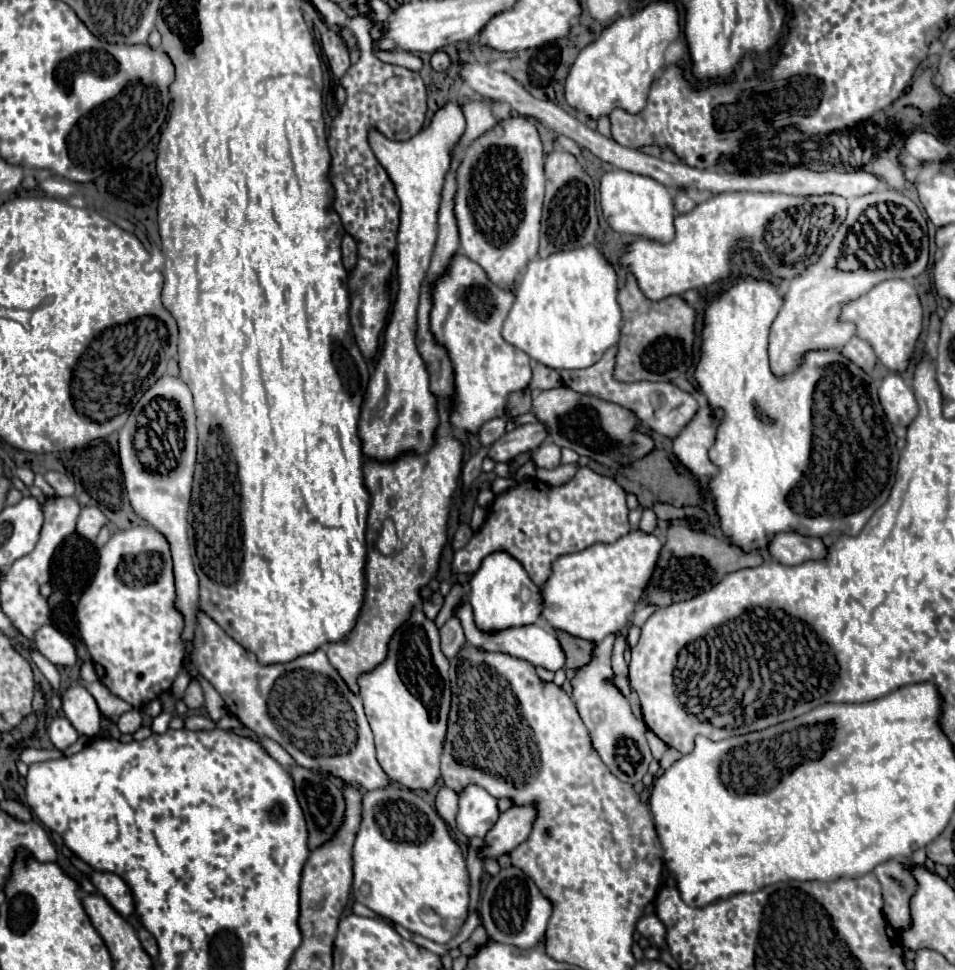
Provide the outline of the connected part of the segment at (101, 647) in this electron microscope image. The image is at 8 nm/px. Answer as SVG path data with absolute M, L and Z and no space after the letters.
M132 527L114 533L100 549L96 577L80 597L78 627L82 641L92 655L96 673L114 695L128 701L134 709L142 709L146 703L168 691L182 669L184 643L180 639L180 631L184 627L184 617L176 611L174 597L176 593L168 541L154 527Z

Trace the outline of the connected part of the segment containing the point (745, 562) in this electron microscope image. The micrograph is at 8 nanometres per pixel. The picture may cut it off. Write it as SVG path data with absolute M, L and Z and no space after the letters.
M672 525L666 535L666 543L660 551L660 559L656 563L654 575L650 585L642 597L642 603L654 603L658 607L672 605L676 601L692 599L706 589L712 589L716 583L722 581L724 575L746 569L758 567L764 563L764 557L758 551L742 551L738 545L722 541L708 533L696 533L690 527Z

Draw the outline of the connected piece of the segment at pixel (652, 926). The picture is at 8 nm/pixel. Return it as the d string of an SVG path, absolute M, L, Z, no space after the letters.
M644 915L638 921L638 933L644 935L654 947L666 949L666 929L656 915Z

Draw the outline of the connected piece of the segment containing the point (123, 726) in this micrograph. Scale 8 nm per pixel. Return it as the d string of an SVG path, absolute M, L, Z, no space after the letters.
M128 711L128 713L124 713L124 715L118 719L116 725L118 725L120 733L134 733L134 731L140 729L140 725L142 725L140 711Z

